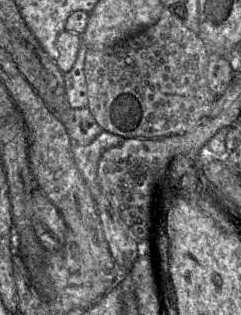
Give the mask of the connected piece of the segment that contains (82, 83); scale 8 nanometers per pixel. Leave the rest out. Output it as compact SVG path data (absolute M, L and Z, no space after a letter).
M83 41L73 67L64 73L65 93L73 109L88 107L87 83L85 78L85 57L88 49L83 49Z

